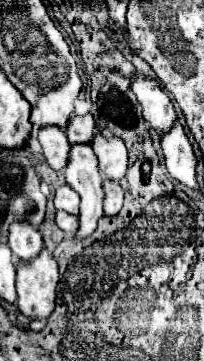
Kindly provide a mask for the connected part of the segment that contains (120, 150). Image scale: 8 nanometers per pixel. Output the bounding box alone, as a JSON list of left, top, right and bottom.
[91,135,127,181]

